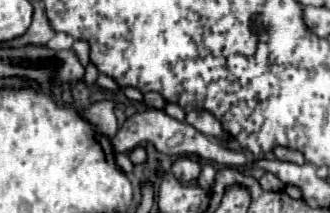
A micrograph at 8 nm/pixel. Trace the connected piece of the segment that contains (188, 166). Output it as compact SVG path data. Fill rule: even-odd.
M182 157L182 159L178 159L178 161L172 165L174 177L176 177L180 183L186 183L186 185L196 183L196 179L200 177L200 171L202 171L200 163L194 161L194 159L188 159L188 157Z

